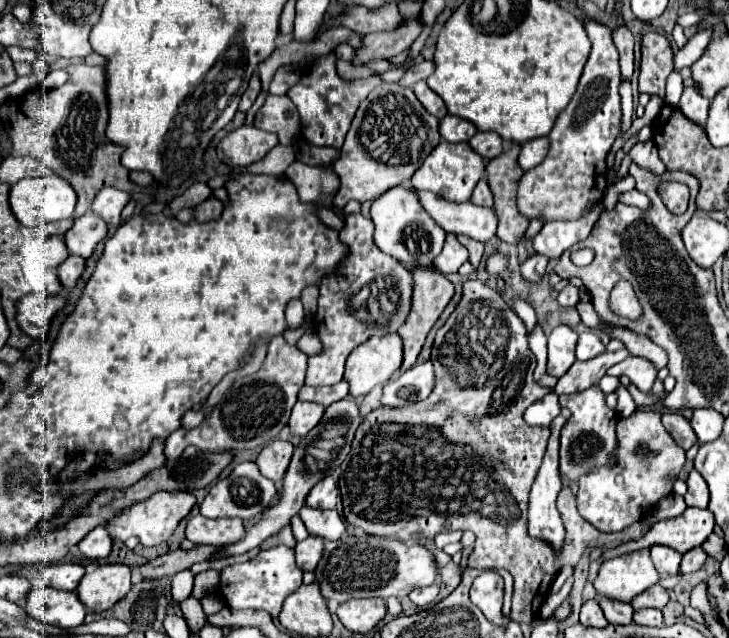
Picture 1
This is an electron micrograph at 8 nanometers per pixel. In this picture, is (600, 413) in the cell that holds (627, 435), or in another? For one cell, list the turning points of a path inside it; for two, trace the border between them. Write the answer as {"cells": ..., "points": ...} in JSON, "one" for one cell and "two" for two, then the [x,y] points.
{"cells":"two","points":[[579,481],[581,477],[592,473],[595,469],[618,464],[616,452],[619,446],[616,426],[619,417]]}

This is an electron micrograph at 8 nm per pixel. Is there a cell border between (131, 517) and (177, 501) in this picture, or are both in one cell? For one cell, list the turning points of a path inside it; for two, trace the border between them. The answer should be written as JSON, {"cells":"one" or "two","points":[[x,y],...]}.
{"cells":"one","points":[[141,519]]}

